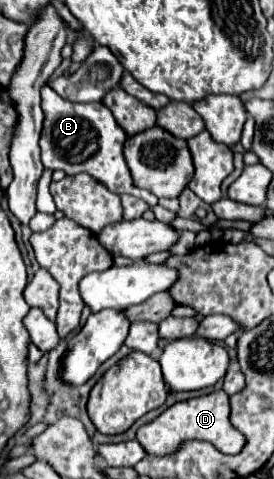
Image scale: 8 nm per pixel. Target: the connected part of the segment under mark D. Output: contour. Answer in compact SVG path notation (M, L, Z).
M218 390L218 392L198 396L186 402L176 402L166 412L162 412L156 420L140 426L136 432L136 440L142 444L142 448L148 454L154 454L154 456L176 454L180 446L190 440L212 442L224 454L238 454L244 446L244 438L238 430L234 430L234 426L228 420L228 414L230 414L228 394L224 390Z

